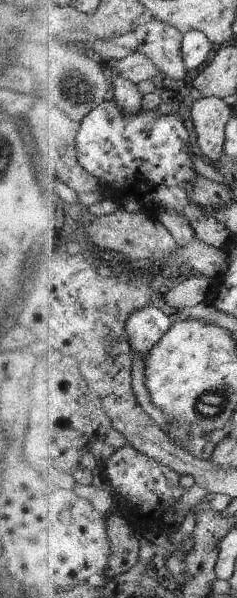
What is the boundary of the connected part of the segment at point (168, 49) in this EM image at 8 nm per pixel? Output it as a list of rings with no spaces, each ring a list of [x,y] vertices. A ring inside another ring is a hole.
[[[152,18],[135,31],[138,51],[151,57],[162,69],[163,75],[174,80],[187,79],[189,67],[183,54],[185,33],[160,18]]]

